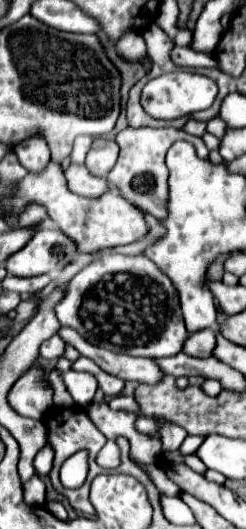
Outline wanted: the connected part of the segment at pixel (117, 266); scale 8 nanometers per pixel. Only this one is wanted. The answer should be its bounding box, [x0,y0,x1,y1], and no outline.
[55,254,187,358]

